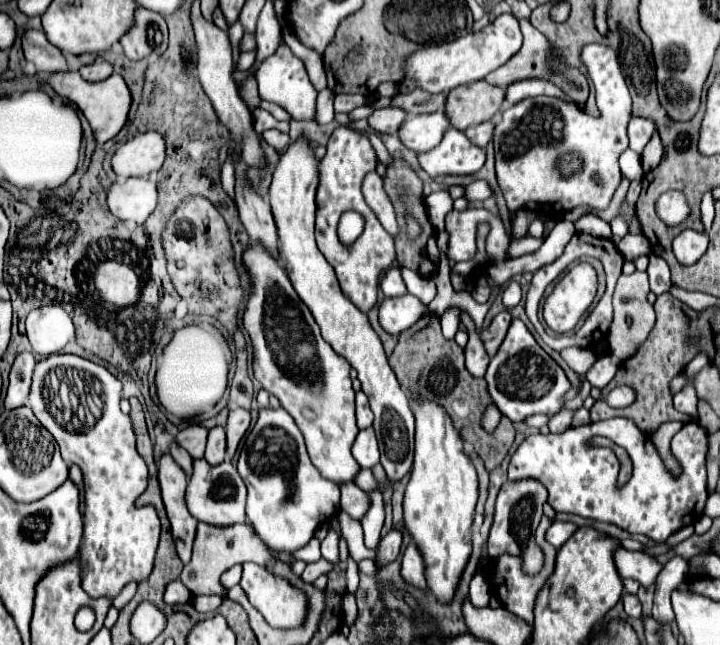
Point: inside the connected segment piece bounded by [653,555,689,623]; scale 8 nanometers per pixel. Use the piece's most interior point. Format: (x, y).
(674, 572)

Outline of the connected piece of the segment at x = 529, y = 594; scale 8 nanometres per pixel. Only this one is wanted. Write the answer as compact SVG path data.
M543 517L541 525L539 525L539 529L537 529L537 535L535 535L535 541L537 541L537 545L541 547L543 557L545 557L543 569L541 569L535 577L527 577L527 573L523 573L523 559L517 559L517 557L511 557L511 555L501 555L499 561L491 563L489 569L487 569L489 587L495 591L497 599L501 601L501 605L503 605L505 609L509 609L513 615L523 617L527 623L533 623L533 605L535 605L535 597L537 597L539 589L545 585L545 581L547 581L547 577L551 575L553 565L555 565L557 549L555 549L553 545L547 545L547 541L545 541L545 531L547 531L549 525L551 525L551 521L549 521L547 517Z

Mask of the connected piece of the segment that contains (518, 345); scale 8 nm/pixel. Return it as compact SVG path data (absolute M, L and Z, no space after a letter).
M513 319L505 341L501 343L497 355L491 359L485 373L489 383L489 395L499 407L499 411L513 423L523 421L535 413L557 413L563 407L561 397L569 391L569 379L563 369L537 345L523 321Z

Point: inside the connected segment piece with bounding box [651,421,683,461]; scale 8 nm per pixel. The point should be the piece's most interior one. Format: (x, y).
(661, 438)

